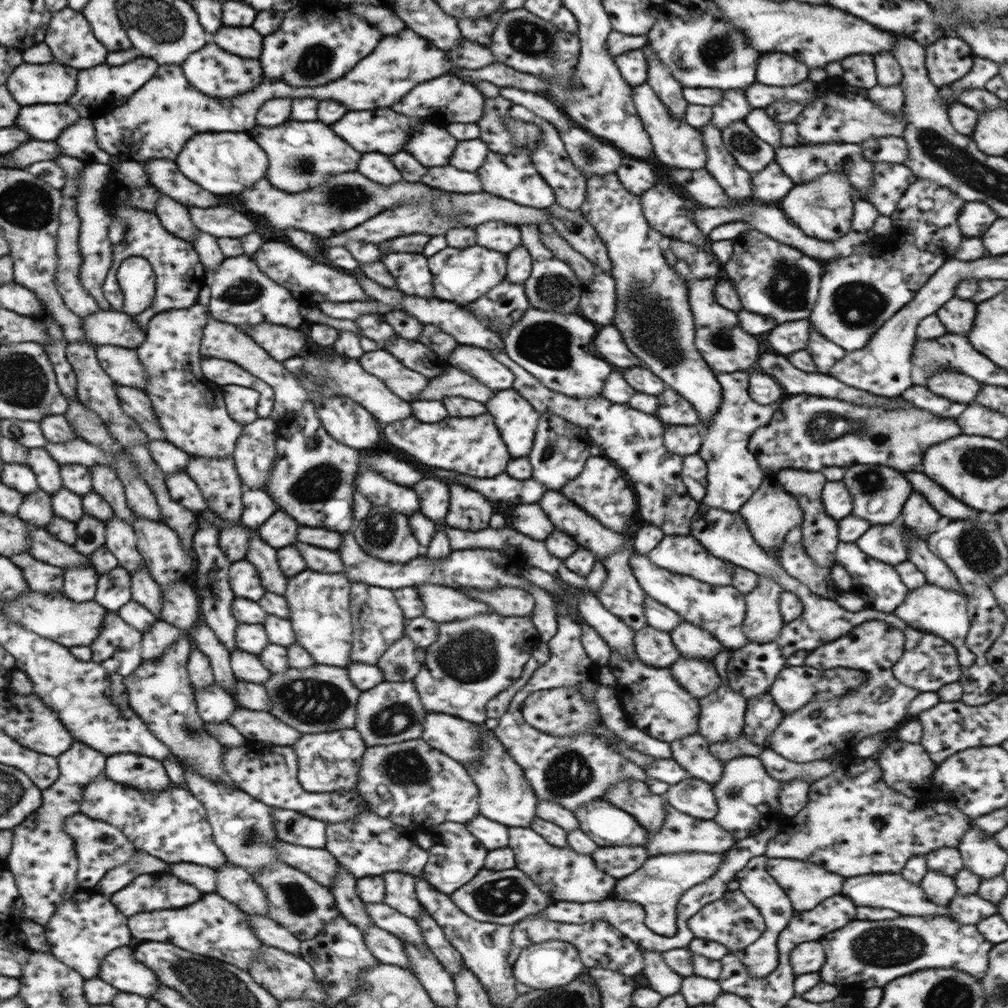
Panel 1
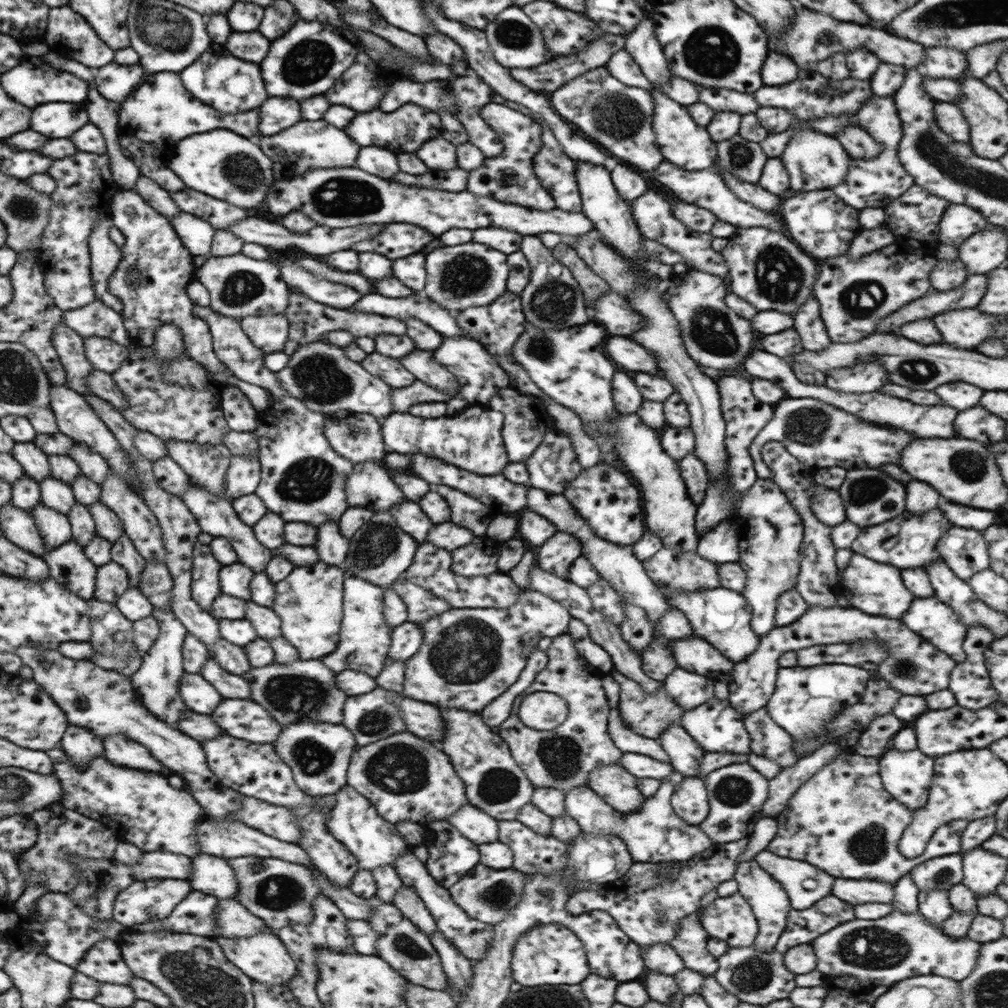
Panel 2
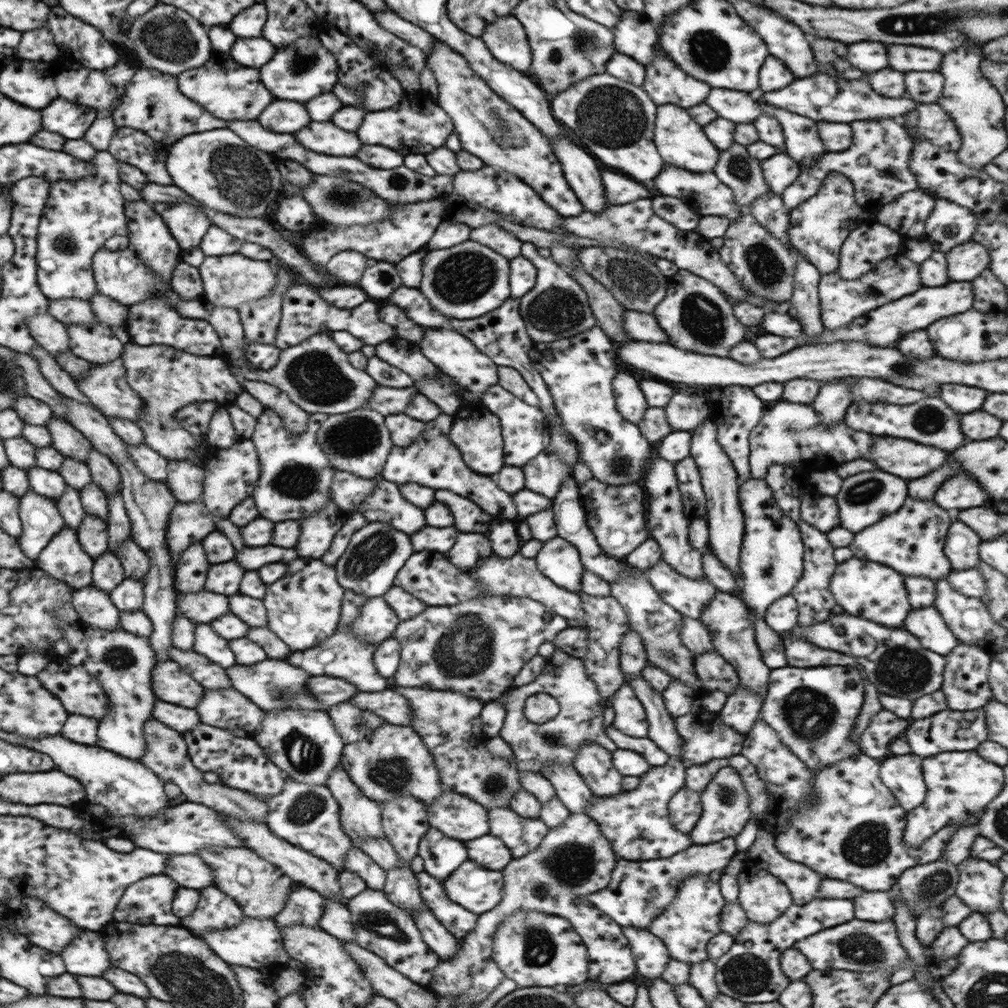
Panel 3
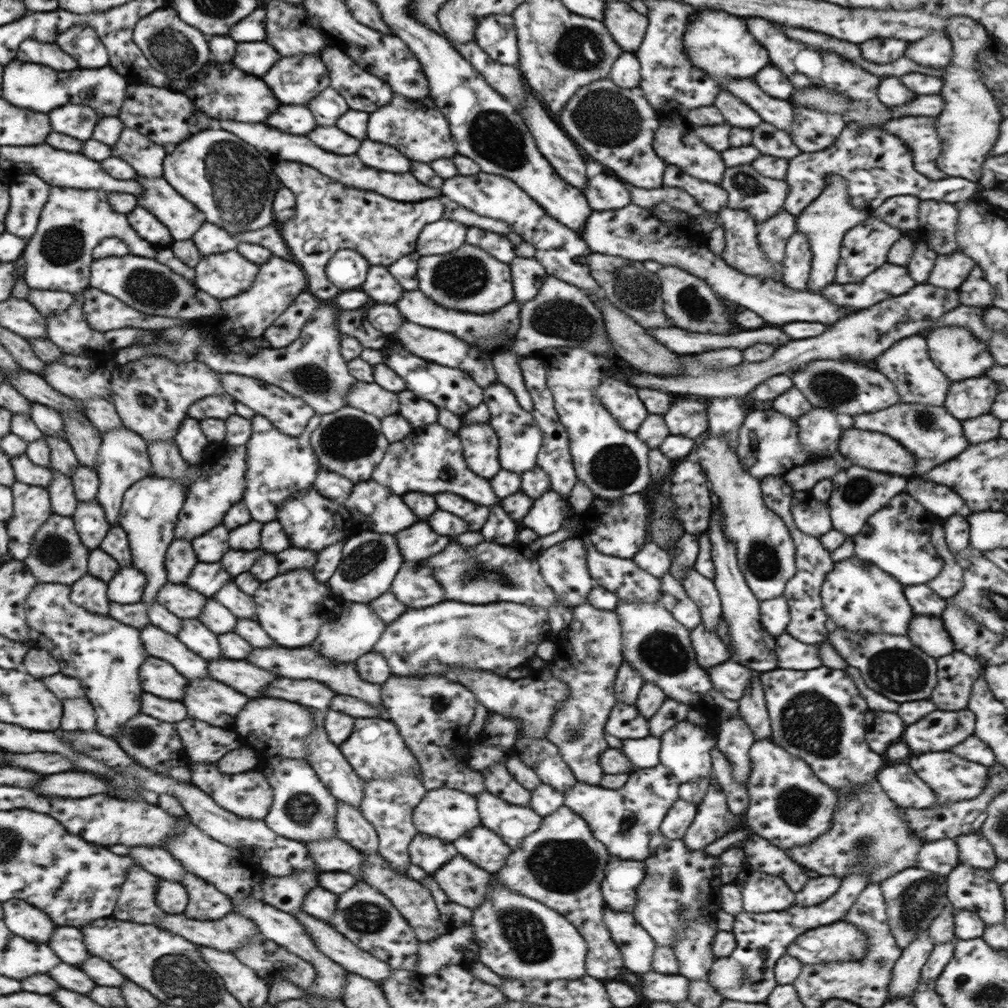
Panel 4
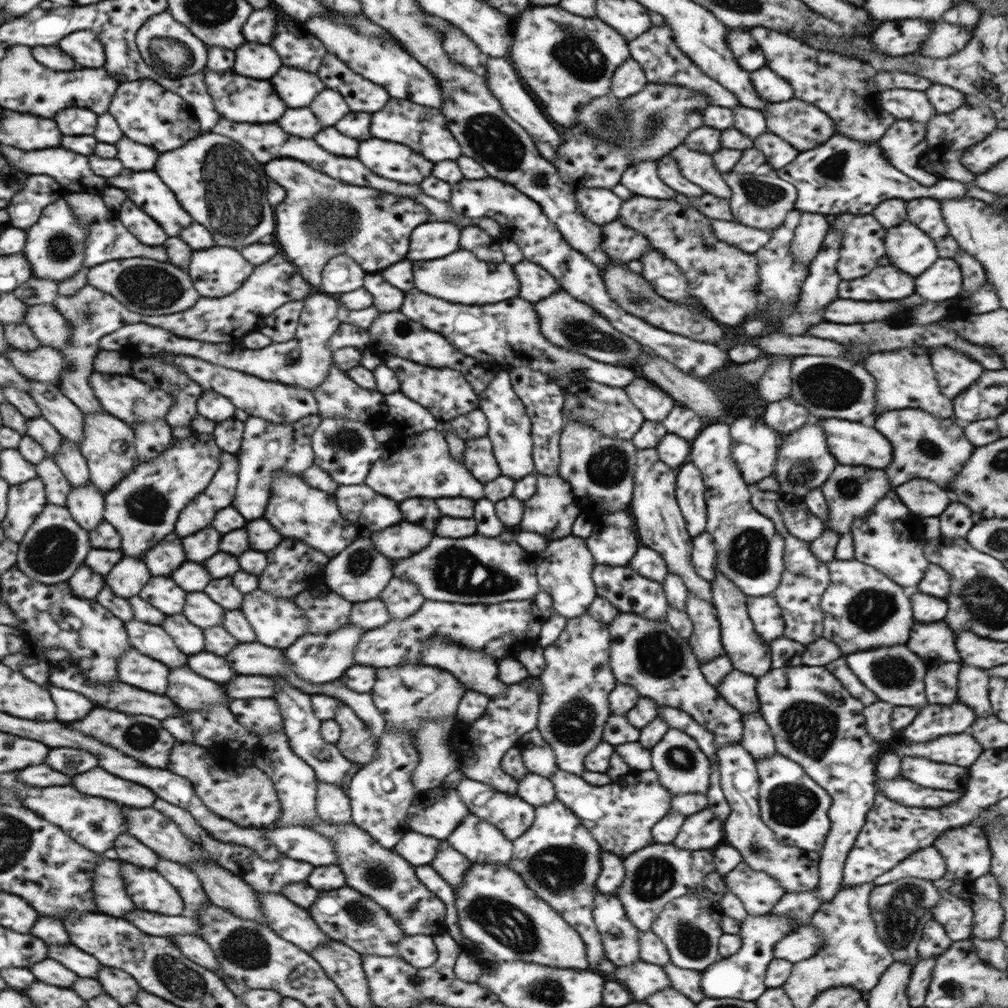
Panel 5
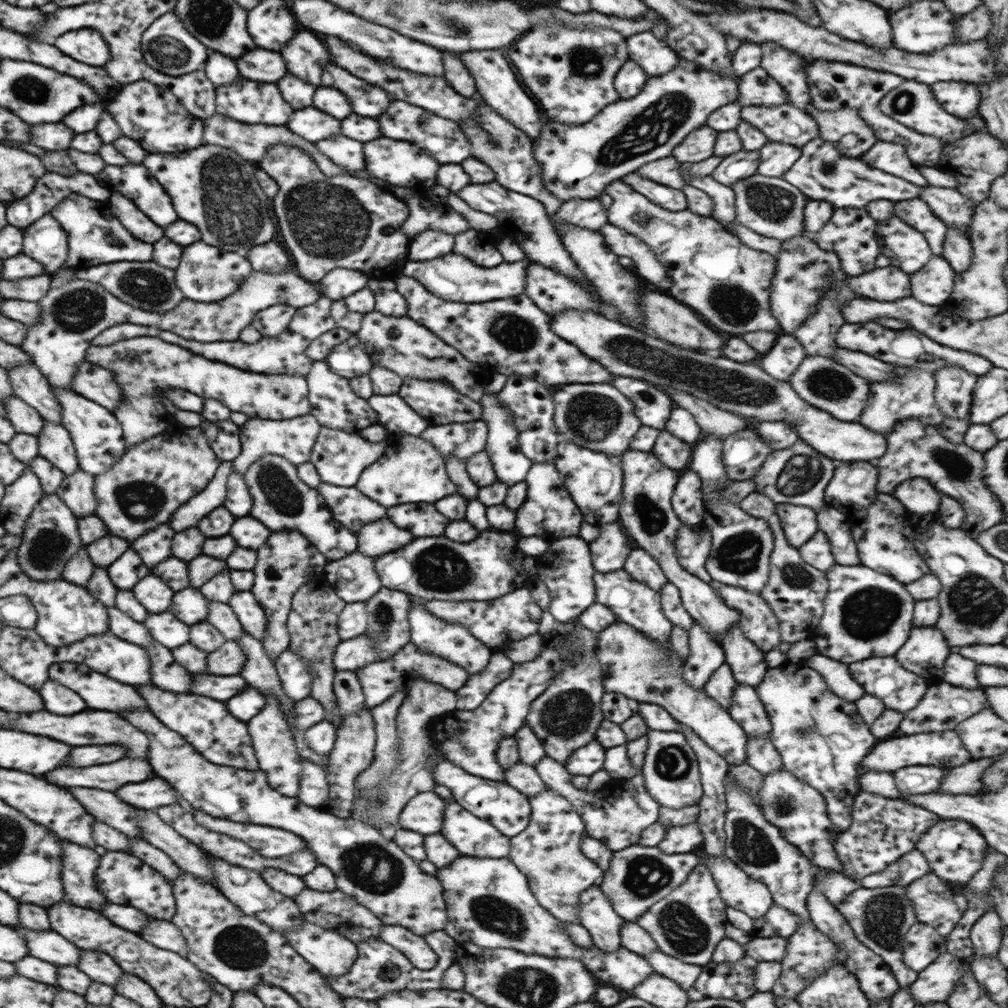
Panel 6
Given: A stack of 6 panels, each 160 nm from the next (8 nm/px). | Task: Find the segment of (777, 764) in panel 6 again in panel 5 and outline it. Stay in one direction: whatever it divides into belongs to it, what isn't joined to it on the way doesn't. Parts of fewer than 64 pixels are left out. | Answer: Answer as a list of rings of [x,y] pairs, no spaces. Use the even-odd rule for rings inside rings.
[[[761,711],[745,714],[742,720],[744,730],[740,743],[752,755],[754,761],[774,756],[777,753],[774,737]]]

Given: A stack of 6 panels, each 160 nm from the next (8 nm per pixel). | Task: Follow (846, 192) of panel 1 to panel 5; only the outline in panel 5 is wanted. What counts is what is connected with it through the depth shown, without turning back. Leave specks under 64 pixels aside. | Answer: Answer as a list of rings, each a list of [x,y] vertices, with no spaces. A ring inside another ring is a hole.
[[[828,214],[826,215],[826,218],[829,222],[830,229],[823,240],[818,254],[809,264],[809,273],[804,279],[804,283],[802,283],[799,298],[800,302],[797,302],[796,312],[794,312],[794,314],[790,313],[788,318],[784,318],[784,322],[782,322],[782,332],[786,332],[786,334],[804,336],[804,334],[809,331],[808,328],[810,328],[810,326],[824,322],[820,310],[824,310],[830,302],[834,302],[834,300],[839,298],[838,286],[842,280],[837,271],[837,260],[839,259],[841,234],[835,230],[831,230],[831,224],[835,219],[835,215]]]

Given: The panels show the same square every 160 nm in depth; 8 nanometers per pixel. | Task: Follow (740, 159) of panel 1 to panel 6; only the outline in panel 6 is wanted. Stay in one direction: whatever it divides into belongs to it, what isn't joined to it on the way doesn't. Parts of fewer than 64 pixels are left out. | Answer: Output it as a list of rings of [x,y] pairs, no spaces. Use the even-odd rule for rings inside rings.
[[[756,173],[739,180],[731,187],[735,192],[736,221],[742,226],[766,238],[775,238],[781,243],[804,233],[803,210],[808,198],[793,184],[783,178],[766,177]]]

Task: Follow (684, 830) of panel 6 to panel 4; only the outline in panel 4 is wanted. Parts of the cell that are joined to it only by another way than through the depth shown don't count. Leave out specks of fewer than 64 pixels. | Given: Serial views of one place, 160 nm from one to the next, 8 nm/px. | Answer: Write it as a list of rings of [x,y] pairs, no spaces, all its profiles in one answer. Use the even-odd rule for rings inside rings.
[[[713,778],[703,802],[697,805],[697,813],[683,838],[684,844],[690,850],[702,851],[745,821],[744,814],[728,810],[722,785]]]

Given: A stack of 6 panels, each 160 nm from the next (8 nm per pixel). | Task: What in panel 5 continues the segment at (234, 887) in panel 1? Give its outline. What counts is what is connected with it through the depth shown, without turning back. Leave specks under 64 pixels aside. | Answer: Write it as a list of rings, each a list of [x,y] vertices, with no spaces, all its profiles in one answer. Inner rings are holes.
[[[130,833],[118,834],[113,849],[118,853],[120,861],[126,861],[139,867],[155,869],[160,859],[158,854]]]

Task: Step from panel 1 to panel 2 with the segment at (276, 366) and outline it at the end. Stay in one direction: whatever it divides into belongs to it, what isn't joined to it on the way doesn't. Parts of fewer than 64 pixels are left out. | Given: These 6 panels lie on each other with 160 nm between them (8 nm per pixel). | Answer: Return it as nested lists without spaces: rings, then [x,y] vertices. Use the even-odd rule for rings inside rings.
[[[200,305],[195,306],[193,315],[206,321],[206,324],[209,326],[210,332],[212,333],[213,351],[216,353],[218,360],[220,360],[222,364],[225,364],[236,378],[248,382],[248,384],[256,384],[265,388],[274,399],[283,398],[283,396],[289,395],[287,394],[287,390],[280,386],[275,372],[266,368],[263,359],[265,353],[261,348],[258,348],[242,330],[240,320],[218,314],[209,306],[203,307]]]

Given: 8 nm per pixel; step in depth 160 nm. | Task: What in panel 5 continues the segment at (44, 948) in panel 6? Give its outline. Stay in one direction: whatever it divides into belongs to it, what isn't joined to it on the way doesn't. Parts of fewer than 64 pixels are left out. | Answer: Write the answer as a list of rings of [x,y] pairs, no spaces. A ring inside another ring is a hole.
[[[72,943],[47,945],[47,958],[60,962],[60,964],[81,978],[98,980],[98,972],[102,970],[102,965],[98,963],[95,956],[80,950]]]

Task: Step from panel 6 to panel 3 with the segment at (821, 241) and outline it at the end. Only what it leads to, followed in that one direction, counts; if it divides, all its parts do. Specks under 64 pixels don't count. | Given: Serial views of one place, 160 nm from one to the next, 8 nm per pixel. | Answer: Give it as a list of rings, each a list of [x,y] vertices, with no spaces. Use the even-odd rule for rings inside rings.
[[[864,222],[846,237],[841,246],[840,278],[854,280],[872,270],[885,258],[900,252],[904,237],[880,223]]]

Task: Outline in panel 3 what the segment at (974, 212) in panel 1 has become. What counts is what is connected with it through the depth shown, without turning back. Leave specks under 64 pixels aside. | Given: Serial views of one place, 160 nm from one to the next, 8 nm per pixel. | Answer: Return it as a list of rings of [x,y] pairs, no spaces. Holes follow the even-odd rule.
[[[936,198],[928,215],[921,240],[930,242],[934,251],[947,253],[956,245],[971,240],[976,230],[977,215],[967,208],[943,198]]]

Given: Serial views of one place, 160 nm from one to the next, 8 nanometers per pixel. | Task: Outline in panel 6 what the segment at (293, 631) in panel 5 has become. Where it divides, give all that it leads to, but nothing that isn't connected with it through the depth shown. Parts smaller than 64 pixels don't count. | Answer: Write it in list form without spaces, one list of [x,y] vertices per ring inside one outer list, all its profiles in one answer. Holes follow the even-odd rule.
[[[236,591],[227,602],[245,633],[262,642],[268,636],[268,616],[252,591]]]

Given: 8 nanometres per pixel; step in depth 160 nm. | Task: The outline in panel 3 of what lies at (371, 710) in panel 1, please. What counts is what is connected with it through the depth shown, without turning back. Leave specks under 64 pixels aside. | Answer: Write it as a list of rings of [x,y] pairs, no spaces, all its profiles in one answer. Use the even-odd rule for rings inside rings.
[[[349,700],[335,704],[326,711],[332,719],[334,728],[339,732],[339,735],[342,737],[345,744],[365,739],[371,735],[373,730],[376,730],[379,726],[386,723],[378,714],[370,712],[369,710],[362,710],[355,704],[352,704]]]

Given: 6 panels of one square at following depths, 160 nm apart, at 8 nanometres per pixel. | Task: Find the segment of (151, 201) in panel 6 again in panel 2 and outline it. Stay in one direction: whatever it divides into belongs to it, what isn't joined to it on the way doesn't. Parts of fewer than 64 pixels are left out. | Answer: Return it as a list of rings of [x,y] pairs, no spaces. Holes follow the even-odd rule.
[[[180,211],[171,220],[171,225],[180,237],[182,244],[193,256],[211,256],[210,248],[215,228],[210,226],[208,222],[200,220],[193,214]]]

